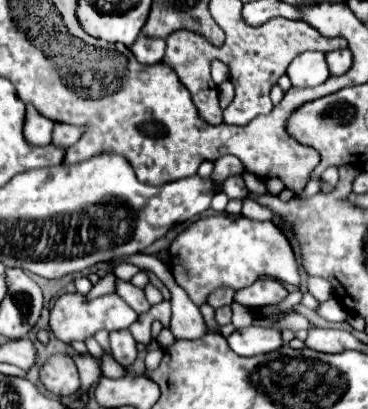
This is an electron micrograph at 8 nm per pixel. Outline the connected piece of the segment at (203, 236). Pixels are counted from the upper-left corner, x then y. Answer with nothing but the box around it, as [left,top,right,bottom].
[171,214,301,306]

